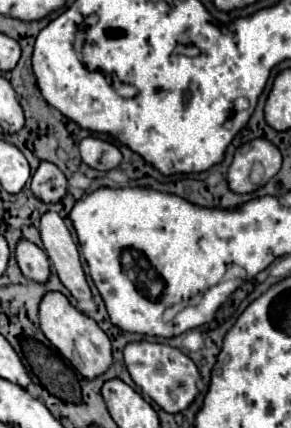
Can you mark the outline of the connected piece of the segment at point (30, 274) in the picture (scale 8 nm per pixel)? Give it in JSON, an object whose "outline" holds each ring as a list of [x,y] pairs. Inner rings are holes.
{"outline":[[[20,239],[16,243],[16,261],[18,261],[18,267],[24,273],[24,277],[28,277],[32,281],[44,283],[50,275],[50,263],[48,263],[46,253],[28,239]]]}

